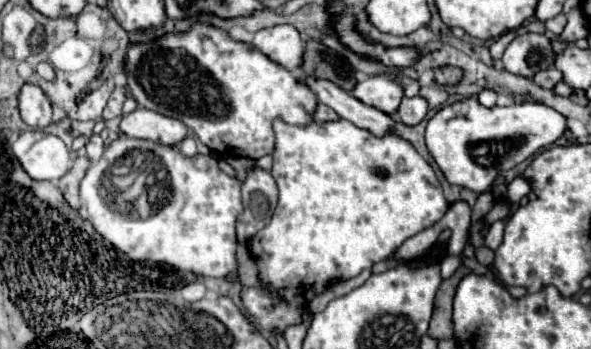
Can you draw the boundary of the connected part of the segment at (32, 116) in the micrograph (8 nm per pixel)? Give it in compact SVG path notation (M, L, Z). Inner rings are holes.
M22 85L18 95L18 107L22 119L32 127L46 127L52 121L52 105L38 85Z

